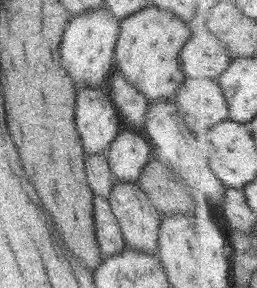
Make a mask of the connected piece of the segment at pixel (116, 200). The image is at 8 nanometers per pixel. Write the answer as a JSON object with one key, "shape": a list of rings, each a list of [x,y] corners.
{"shape":[[[113,178],[112,190],[107,201],[116,217],[125,246],[144,254],[156,255],[159,249],[157,233],[162,214],[154,208],[146,194],[140,190],[140,186],[135,182],[120,182]]]}

